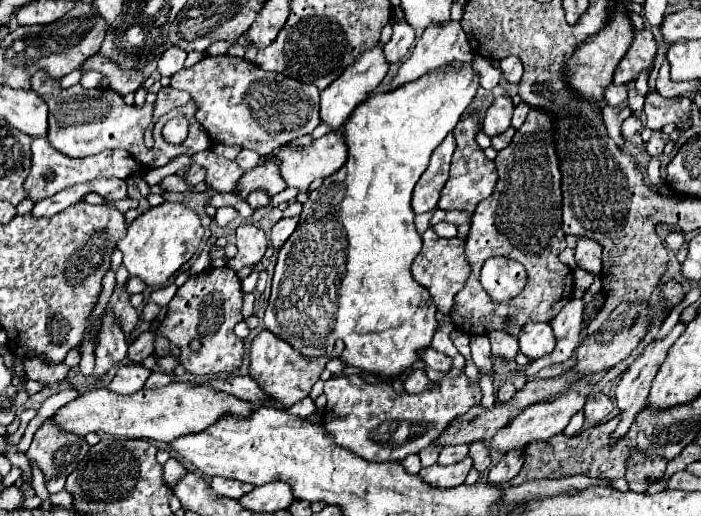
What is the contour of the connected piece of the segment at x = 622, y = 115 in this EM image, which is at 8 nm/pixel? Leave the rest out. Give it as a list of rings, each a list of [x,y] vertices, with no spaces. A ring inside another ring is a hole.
[[[626,103],[626,105],[620,105],[618,109],[614,109],[614,107],[610,107],[610,105],[606,105],[606,107],[602,109],[602,119],[604,119],[604,125],[606,125],[608,137],[614,139],[614,143],[616,143],[620,149],[626,147],[624,137],[620,137],[620,125],[622,125],[622,121],[624,121],[626,117],[630,117],[630,115],[632,115],[632,111],[628,109],[628,103]]]

